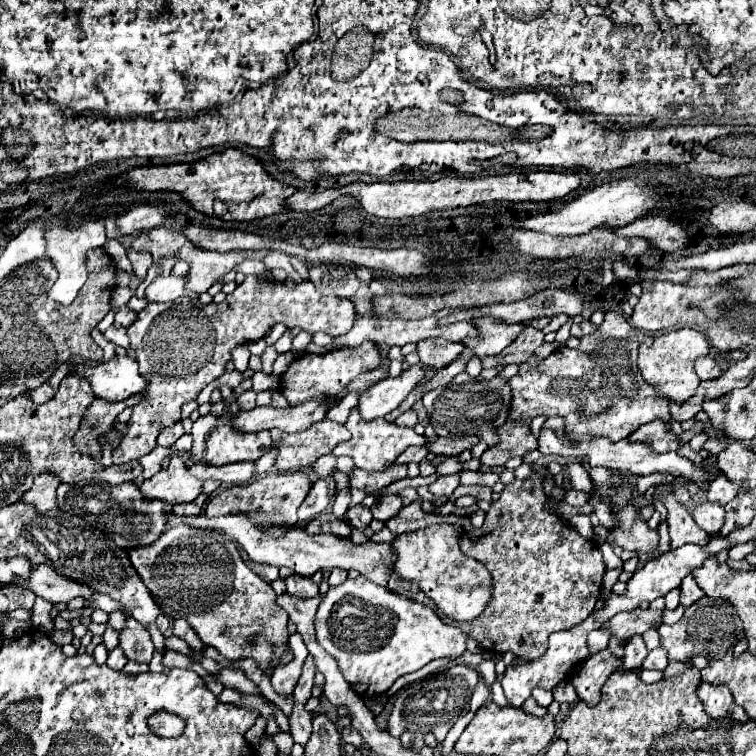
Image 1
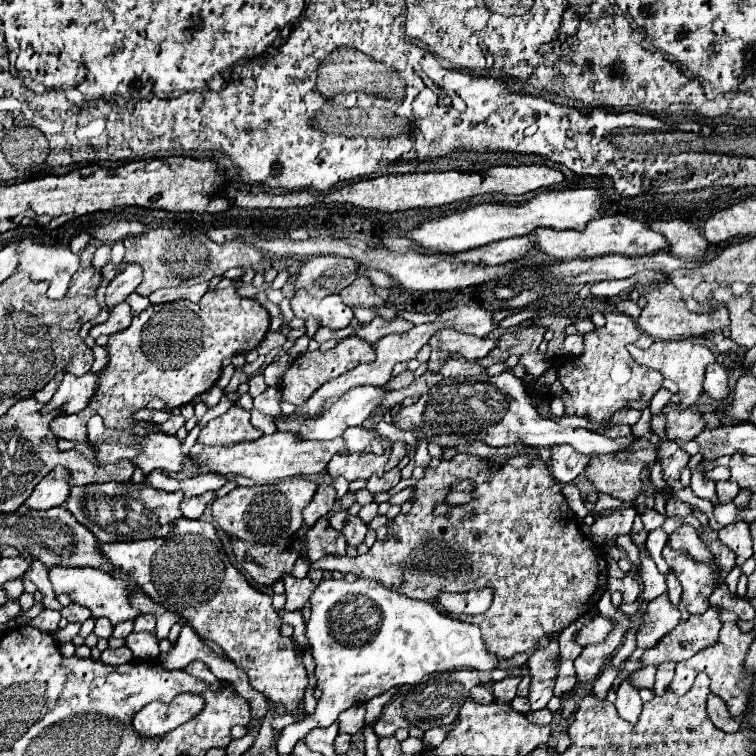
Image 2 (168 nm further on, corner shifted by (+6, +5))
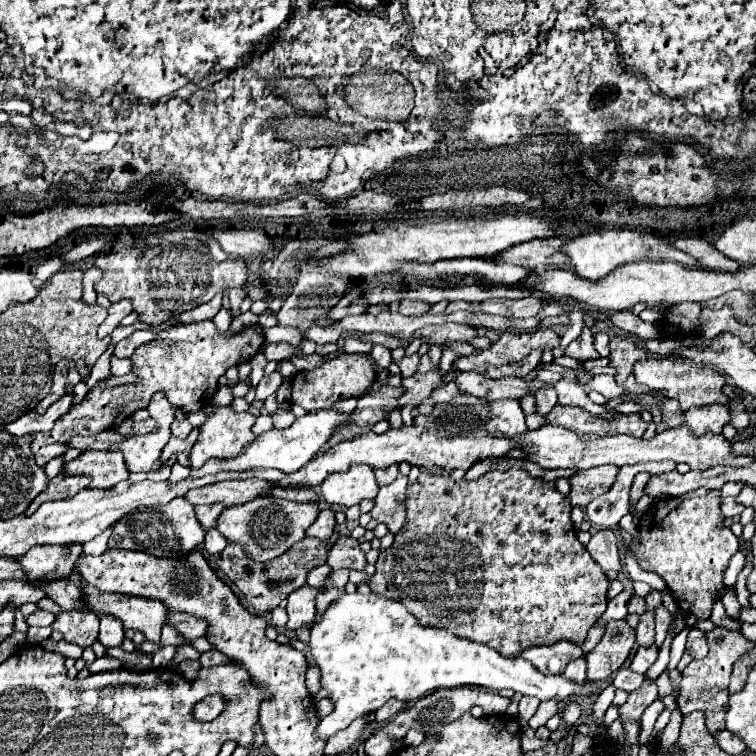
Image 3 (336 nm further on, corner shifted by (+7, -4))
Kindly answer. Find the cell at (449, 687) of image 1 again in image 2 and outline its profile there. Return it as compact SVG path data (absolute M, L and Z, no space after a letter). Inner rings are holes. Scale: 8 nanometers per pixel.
M457 670L453 674L443 674L443 676L431 678L429 682L423 682L421 686L409 686L405 690L399 690L397 698L393 698L385 706L383 714L373 724L373 732L377 734L377 738L387 738L387 736L393 736L397 728L417 726L421 730L429 730L435 726L451 724L457 718L463 702L469 698L469 690L479 684L481 682L479 682L475 670Z

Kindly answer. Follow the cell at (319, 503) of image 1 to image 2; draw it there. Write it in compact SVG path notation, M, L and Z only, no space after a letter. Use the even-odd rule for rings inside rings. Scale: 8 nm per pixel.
M319 486L317 494L313 496L313 502L303 510L305 526L311 528L317 520L325 518L335 504L335 488L333 486Z

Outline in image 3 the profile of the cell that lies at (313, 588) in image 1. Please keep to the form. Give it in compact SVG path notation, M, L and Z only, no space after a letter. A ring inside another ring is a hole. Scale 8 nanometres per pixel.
M300 587L300 591L292 591L292 595L288 595L288 623L286 629L294 631L302 625L312 625L314 617L316 617L316 595L320 593L320 589L316 587Z

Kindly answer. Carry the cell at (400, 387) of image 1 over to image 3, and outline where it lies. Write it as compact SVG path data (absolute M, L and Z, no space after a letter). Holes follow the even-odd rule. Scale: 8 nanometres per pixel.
M328 407L324 411L316 411L316 413L306 413L304 417L296 419L286 429L270 429L264 435L256 437L256 441L250 447L246 447L236 459L228 459L228 461L210 459L198 471L192 471L190 477L218 473L218 471L244 471L244 469L252 469L252 467L266 467L266 469L274 467L274 469L280 469L284 473L294 473L300 467L304 467L330 441L332 433L336 433L342 427L348 427L350 421L352 421L352 413L340 413L334 407Z

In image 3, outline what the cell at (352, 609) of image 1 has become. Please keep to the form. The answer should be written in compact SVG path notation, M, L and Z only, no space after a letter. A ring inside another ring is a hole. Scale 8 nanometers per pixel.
M344 593L340 599L330 603L328 609L322 613L322 619L310 627L310 647L312 647L312 657L320 667L320 687L330 693L330 701L334 703L334 711L322 717L316 725L316 737L320 739L328 739L334 733L346 729L354 719L378 711L392 697L412 703L420 697L430 695L440 687L478 685L494 691L512 689L522 695L534 695L540 701L552 697L564 701L568 697L594 693L594 687L590 683L576 685L574 681L568 681L562 675L544 675L536 671L536 667L532 667L532 663L528 663L522 657L502 657L498 651L484 647L484 643L472 643L470 639L460 639L440 627L424 627L414 619L414 615L406 611L406 607L400 601L376 593L370 595Z

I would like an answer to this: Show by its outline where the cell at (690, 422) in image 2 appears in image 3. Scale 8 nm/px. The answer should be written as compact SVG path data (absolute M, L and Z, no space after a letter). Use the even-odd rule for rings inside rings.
M704 405L704 407L690 407L684 411L686 425L694 435L704 435L708 431L722 433L722 427L730 423L728 405Z

